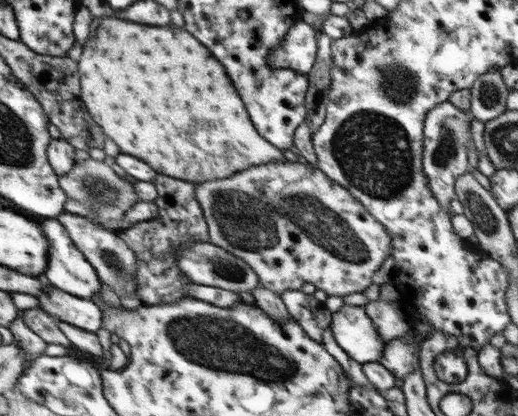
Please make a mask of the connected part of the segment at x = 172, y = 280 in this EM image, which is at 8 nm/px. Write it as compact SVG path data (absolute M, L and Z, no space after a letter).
M160 176L155 183L160 192L160 198L156 201L158 217L143 219L130 229L118 231L138 258L138 297L143 304L151 306L181 302L190 297L194 283L179 266L179 253L190 243L211 242L209 220L196 194L196 184L170 176Z

